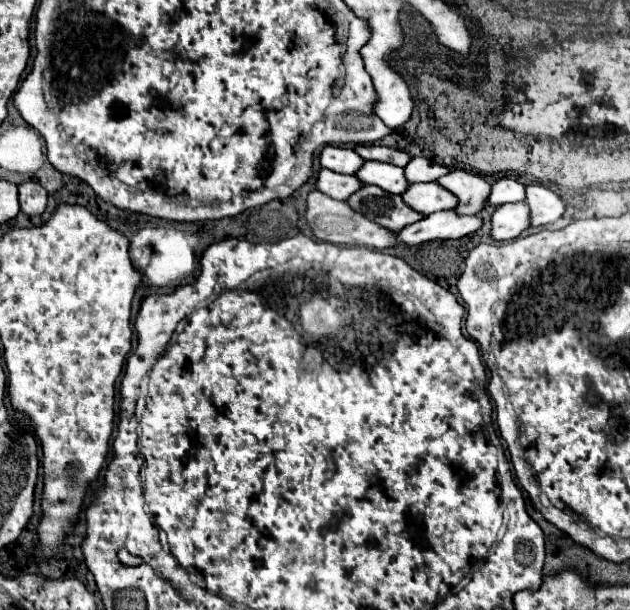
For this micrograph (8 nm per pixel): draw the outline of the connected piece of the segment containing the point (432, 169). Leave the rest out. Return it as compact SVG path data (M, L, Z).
M412 157L412 161L406 165L406 179L410 183L428 183L428 181L436 181L438 177L450 173L448 167L434 163L428 157Z

